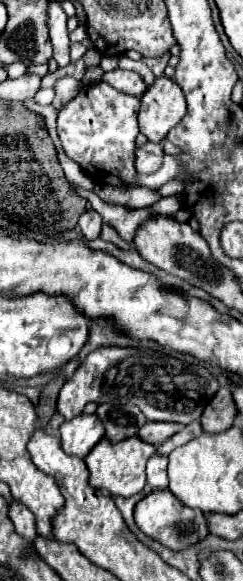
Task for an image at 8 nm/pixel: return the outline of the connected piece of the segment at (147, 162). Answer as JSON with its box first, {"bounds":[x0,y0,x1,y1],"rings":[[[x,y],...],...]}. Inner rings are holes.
{"bounds":[135,142,163,174],"rings":[[[145,142],[143,146],[139,146],[135,150],[135,168],[139,174],[153,174],[161,168],[163,164],[163,148],[161,144],[153,144],[153,142]]]}

